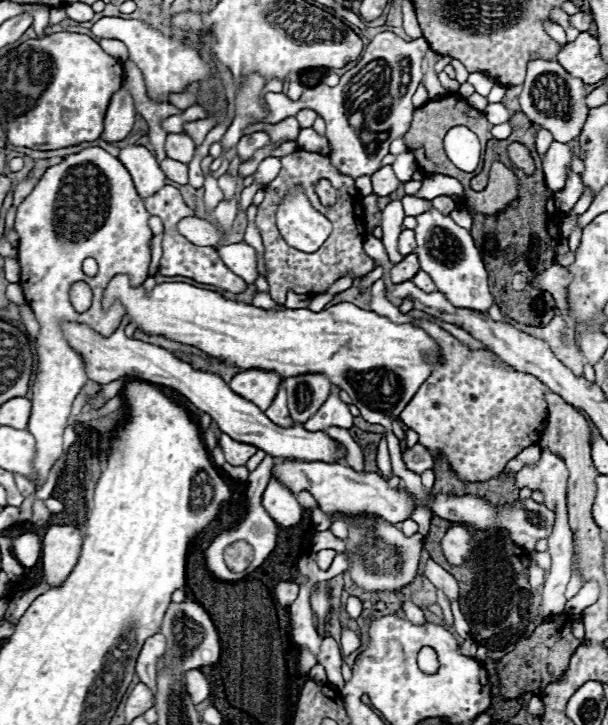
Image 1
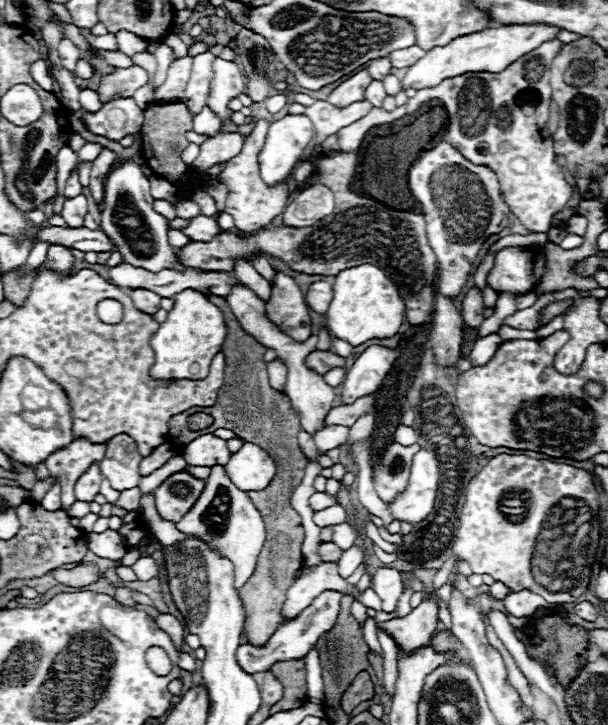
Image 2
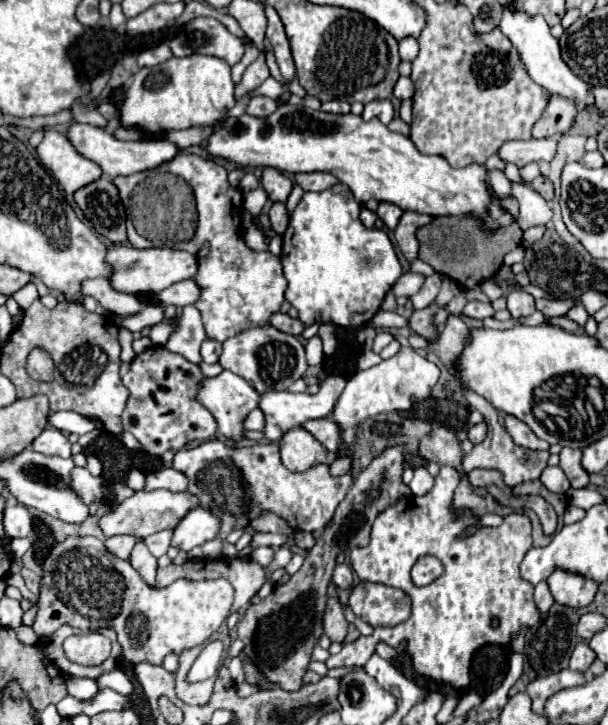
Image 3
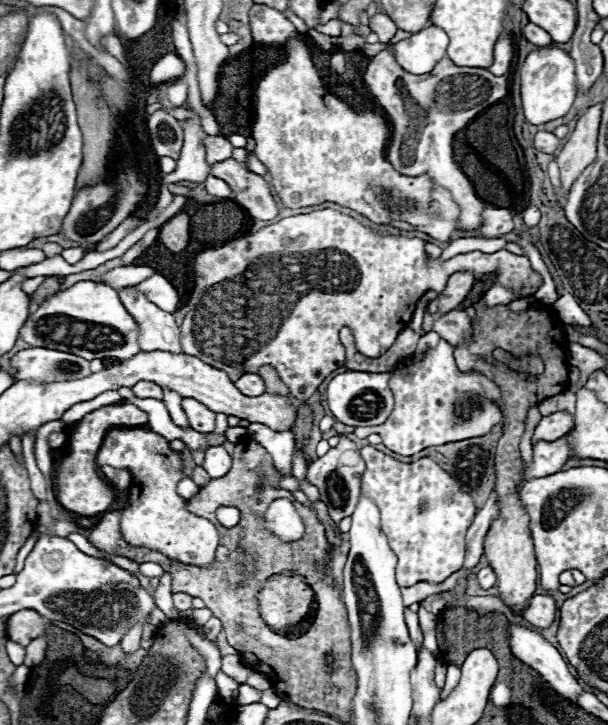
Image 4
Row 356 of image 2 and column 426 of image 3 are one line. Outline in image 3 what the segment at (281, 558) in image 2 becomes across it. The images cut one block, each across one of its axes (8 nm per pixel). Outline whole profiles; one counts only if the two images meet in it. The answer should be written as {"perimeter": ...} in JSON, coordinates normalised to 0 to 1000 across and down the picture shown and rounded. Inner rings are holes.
{"perimeter":[[[760,295],[760,298],[724,298],[704,312],[688,314],[684,328],[691,334],[688,356],[707,364],[714,372],[730,375],[737,383],[743,383],[750,392],[757,392],[763,400],[773,400],[783,392],[793,392],[796,386],[809,383],[826,367],[826,356],[855,339],[859,334],[859,317],[852,309],[836,309],[816,317],[796,314],[796,301]]]}

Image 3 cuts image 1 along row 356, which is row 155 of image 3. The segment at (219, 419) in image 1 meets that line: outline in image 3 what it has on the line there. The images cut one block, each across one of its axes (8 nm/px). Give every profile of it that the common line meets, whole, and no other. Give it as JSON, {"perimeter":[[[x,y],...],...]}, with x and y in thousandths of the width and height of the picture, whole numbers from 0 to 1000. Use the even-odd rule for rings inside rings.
{"perimeter":[[[118,171],[115,182],[112,182],[112,190],[115,190],[118,201],[125,201],[125,207],[138,218],[158,223],[178,246],[260,232],[260,229],[280,223],[296,210],[296,204],[289,199],[283,199],[280,193],[273,193],[273,190],[240,190],[240,193],[224,193],[224,196],[201,196],[201,193],[191,193],[174,179],[158,177],[151,171]]]}

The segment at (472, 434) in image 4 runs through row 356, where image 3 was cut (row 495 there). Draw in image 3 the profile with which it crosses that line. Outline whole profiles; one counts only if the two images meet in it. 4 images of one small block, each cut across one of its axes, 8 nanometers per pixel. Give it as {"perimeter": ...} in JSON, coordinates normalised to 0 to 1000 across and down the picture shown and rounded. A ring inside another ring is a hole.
{"perimeter":[[[727,643],[720,657],[714,659],[714,673],[707,679],[701,679],[697,684],[674,684],[664,692],[655,692],[638,703],[632,703],[628,709],[622,709],[622,714],[612,723],[605,753],[579,759],[576,772],[589,797],[595,803],[627,804],[664,814],[678,828],[678,850],[661,861],[622,863],[612,877],[594,876],[589,883],[563,888],[563,897],[536,910],[539,921],[599,919],[602,902],[605,908],[615,902],[615,891],[622,883],[638,886],[645,894],[655,894],[658,886],[668,886],[668,902],[678,908],[678,916],[684,919],[688,930],[704,932],[717,941],[734,941],[747,949],[770,949],[780,897],[786,897],[793,888],[822,888],[822,891],[842,888],[849,872],[859,863],[888,855],[888,844],[875,825],[878,808],[872,803],[862,803],[862,797],[855,797],[855,775],[862,772],[862,764],[875,756],[872,717],[859,709],[842,708],[829,713],[826,726],[819,728],[786,726],[788,712],[768,714],[768,708],[778,708],[775,703],[763,701],[757,706],[743,703],[743,687],[753,665],[757,665],[757,654],[743,643]],[[770,726],[786,726],[786,731],[773,739],[760,739]],[[697,764],[717,767],[730,781],[730,792],[714,803],[707,803],[704,808],[688,811],[674,800],[674,786],[681,775]],[[809,852],[819,852],[822,861],[809,866],[809,872],[803,874],[803,858]]]}

